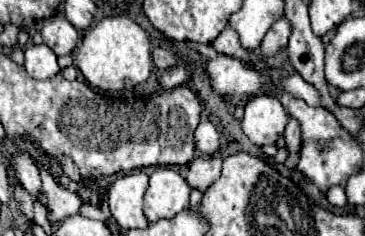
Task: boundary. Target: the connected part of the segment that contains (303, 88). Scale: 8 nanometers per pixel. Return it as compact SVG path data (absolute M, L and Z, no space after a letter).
M292 74L292 76L286 76L286 78L280 78L278 84L284 86L292 96L302 98L308 106L320 106L320 94L318 94L308 82L304 82L298 74Z

